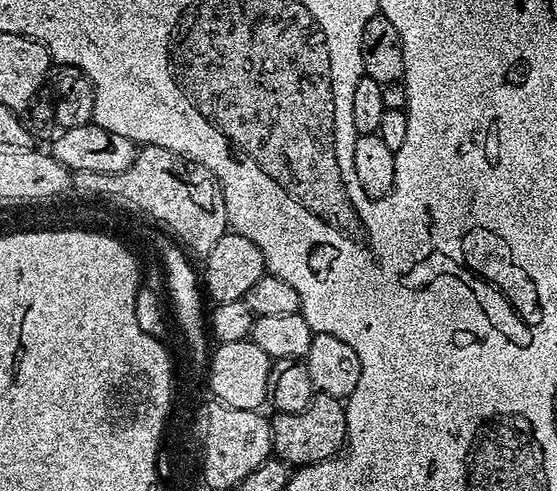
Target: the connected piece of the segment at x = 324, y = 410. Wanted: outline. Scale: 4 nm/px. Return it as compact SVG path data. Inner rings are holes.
M316 394L305 412L276 412L270 420L275 459L284 460L289 466L317 464L332 459L345 447L348 438L344 409L345 405L334 397Z

